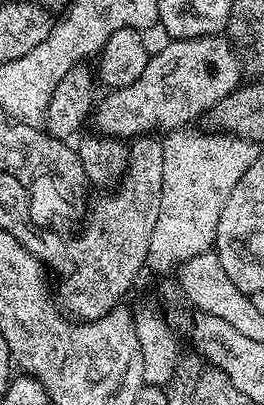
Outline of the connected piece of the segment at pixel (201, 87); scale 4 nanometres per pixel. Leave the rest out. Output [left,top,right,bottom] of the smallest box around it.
[96,34,244,141]

